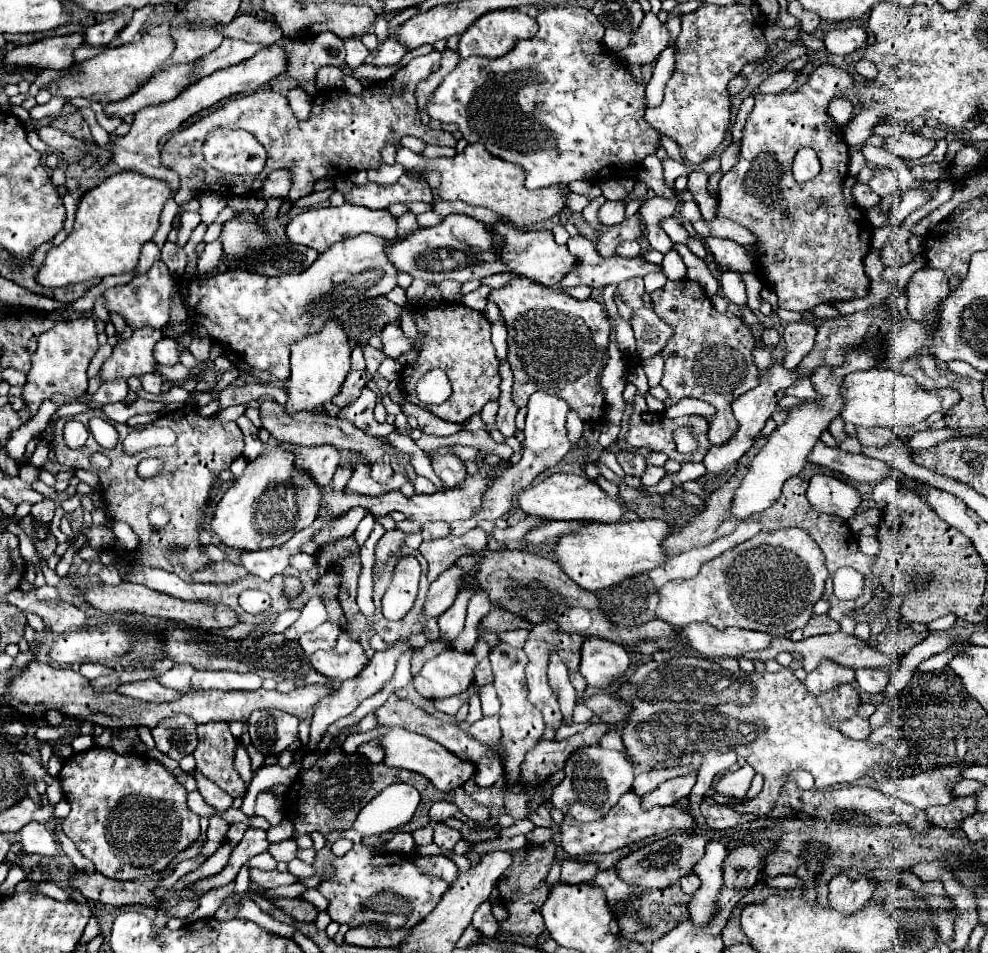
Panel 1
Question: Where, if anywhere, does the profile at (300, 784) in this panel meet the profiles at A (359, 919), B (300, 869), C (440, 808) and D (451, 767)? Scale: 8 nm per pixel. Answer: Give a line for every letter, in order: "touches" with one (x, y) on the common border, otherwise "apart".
A: touches (338, 831)
B: apart
C: touches (452, 803)
D: touches (423, 776)

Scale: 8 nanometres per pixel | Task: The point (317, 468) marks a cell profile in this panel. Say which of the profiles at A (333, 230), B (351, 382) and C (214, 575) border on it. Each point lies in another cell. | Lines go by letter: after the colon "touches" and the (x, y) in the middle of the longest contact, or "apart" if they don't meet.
A: apart
B: apart
C: apart

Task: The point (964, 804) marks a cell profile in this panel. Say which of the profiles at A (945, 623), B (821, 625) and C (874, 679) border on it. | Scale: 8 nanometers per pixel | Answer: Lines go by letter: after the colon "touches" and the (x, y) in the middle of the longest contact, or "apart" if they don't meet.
A: apart
B: apart
C: apart

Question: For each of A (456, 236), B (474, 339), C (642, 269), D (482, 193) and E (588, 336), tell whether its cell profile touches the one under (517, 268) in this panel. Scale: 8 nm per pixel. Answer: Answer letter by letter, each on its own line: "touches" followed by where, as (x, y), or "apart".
A: touches (492, 249)
B: apart
C: touches (570, 270)
D: touches (522, 228)
E: touches (536, 282)

